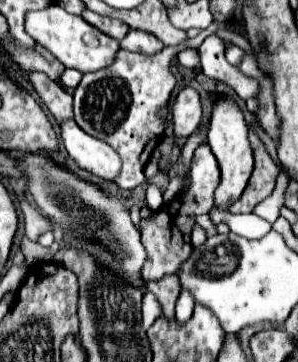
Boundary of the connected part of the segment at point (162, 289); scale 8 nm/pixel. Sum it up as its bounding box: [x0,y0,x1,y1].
[145,275,179,319]

